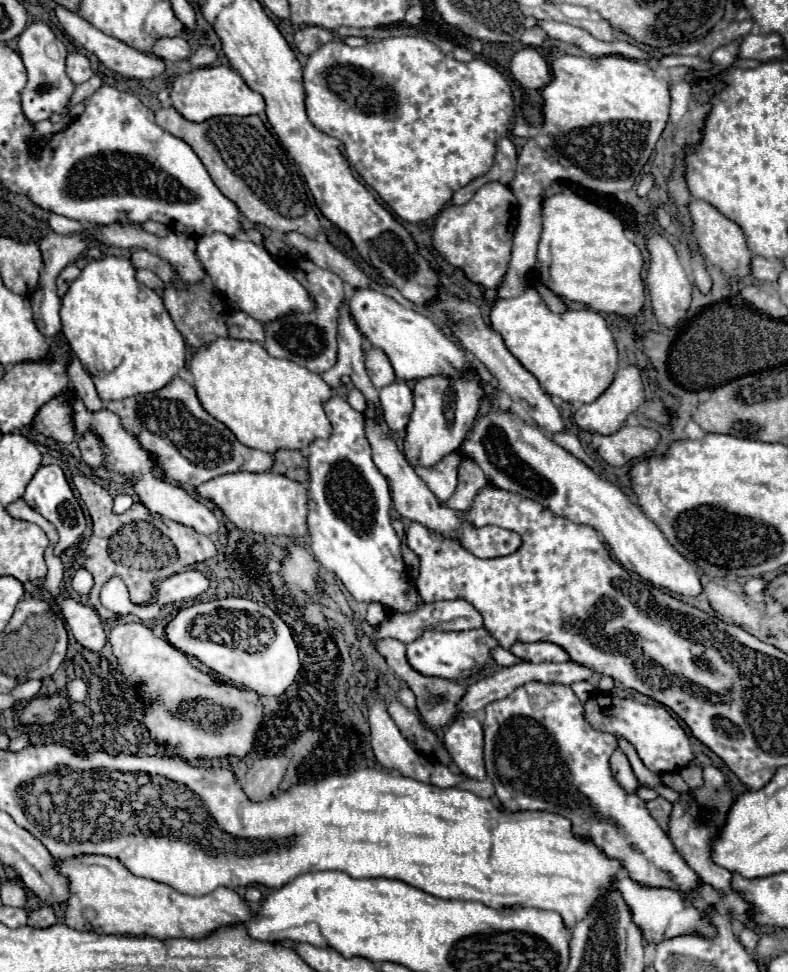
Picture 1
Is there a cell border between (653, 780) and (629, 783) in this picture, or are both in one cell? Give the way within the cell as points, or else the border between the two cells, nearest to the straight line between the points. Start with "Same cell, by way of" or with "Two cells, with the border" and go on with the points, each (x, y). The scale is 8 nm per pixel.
Two cells, with the border (619, 747), (628, 757), (639, 783)

